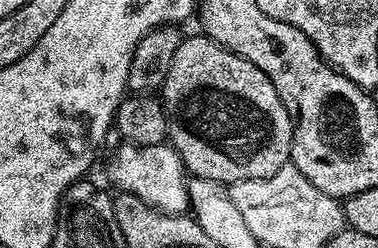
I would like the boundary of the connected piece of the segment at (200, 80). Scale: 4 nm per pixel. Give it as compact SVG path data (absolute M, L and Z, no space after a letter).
M196 35L182 39L159 89L168 124L168 143L179 154L190 177L213 179L228 186L247 178L267 178L275 174L290 163L294 117L289 115L287 106L283 106L275 86L271 86L271 78L267 78L259 66L228 52L210 36Z

